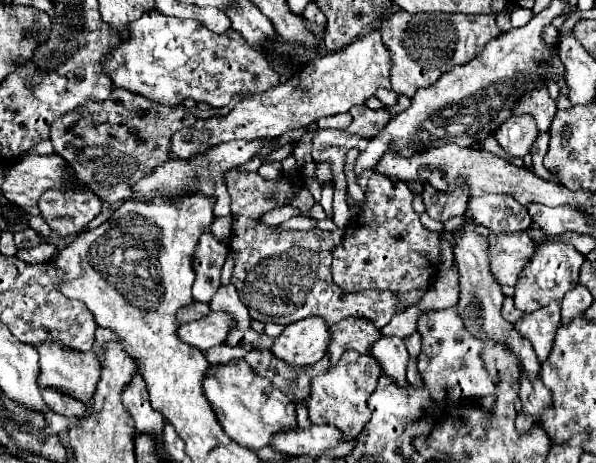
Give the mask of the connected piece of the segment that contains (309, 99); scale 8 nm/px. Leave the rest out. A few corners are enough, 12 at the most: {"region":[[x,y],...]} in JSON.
{"region":[[382,30],[228,116],[178,130],[174,156],[278,138],[392,90]]}

